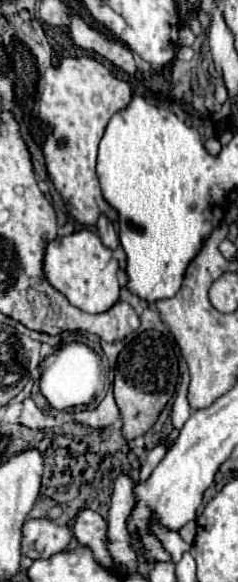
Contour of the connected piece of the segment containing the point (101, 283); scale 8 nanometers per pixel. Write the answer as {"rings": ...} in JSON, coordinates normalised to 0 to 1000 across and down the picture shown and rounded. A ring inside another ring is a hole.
{"rings":[[[332,395],[290,405],[248,405],[214,412],[181,440],[181,467],[197,485],[248,498],[307,526],[374,540],[416,540],[458,533],[500,515],[500,454],[475,433],[433,423],[416,405],[382,395]]]}

